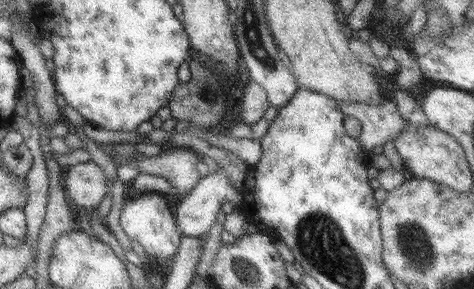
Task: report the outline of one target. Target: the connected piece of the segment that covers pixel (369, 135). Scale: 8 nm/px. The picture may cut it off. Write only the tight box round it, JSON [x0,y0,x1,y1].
[336,99,408,151]

